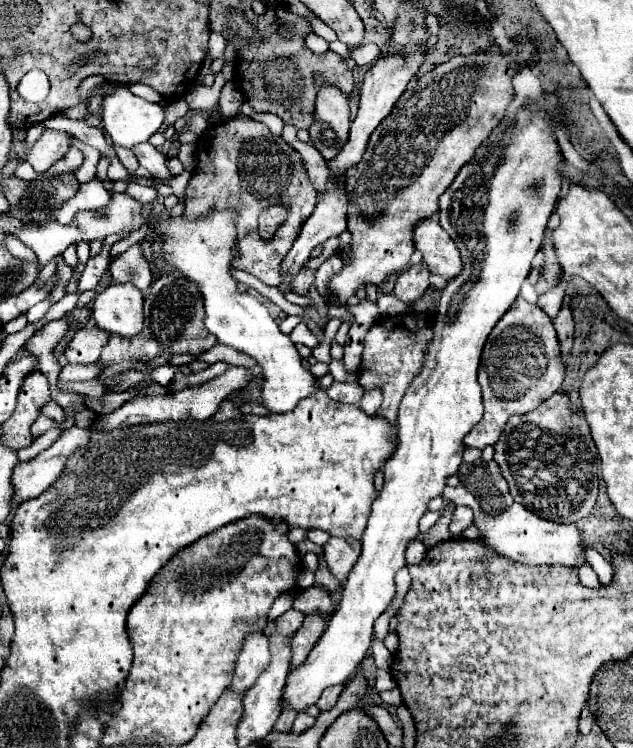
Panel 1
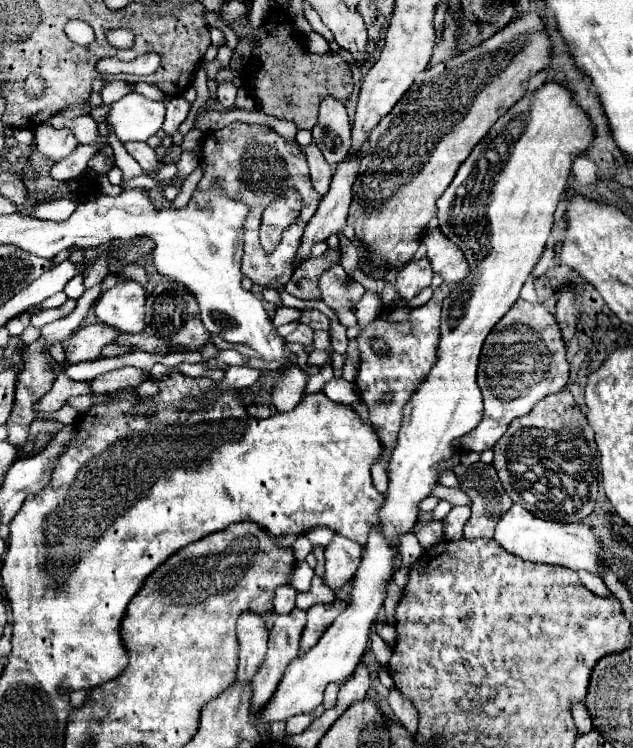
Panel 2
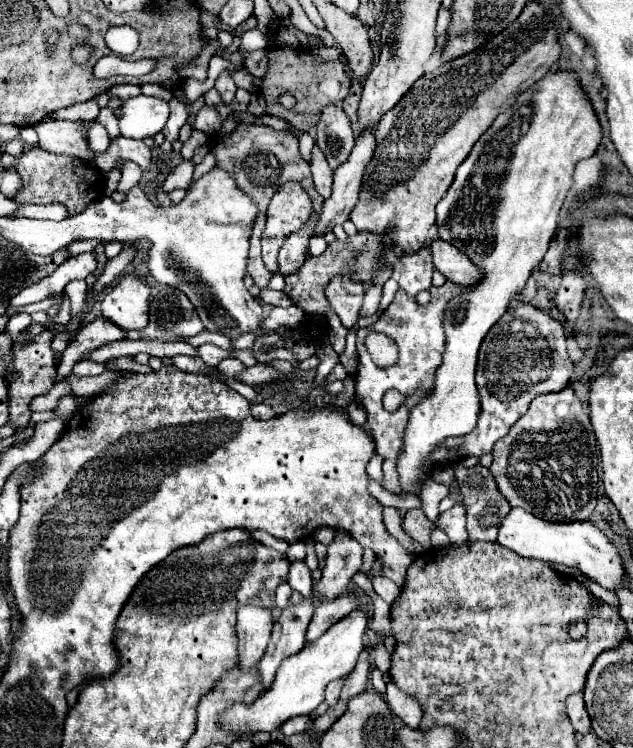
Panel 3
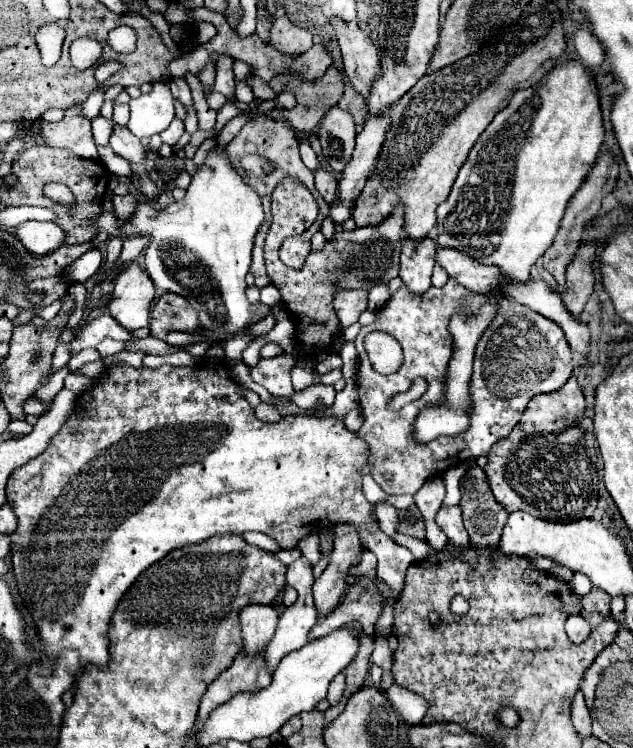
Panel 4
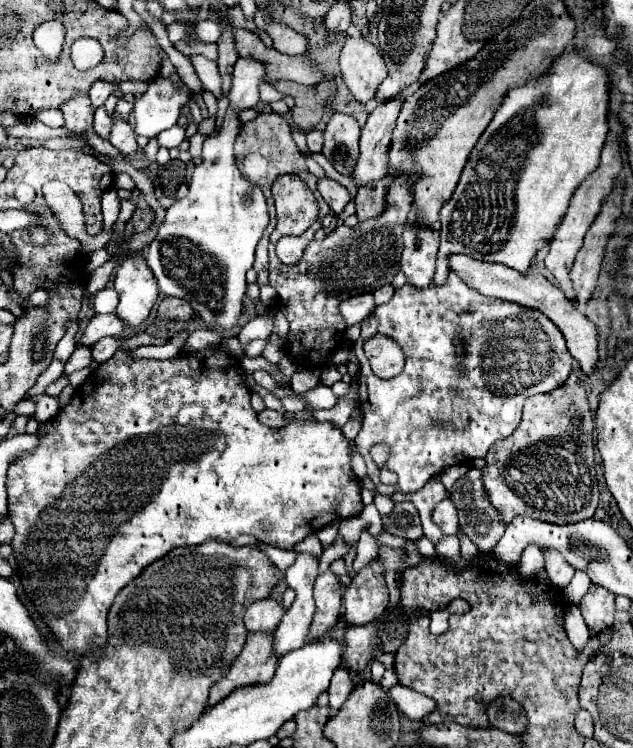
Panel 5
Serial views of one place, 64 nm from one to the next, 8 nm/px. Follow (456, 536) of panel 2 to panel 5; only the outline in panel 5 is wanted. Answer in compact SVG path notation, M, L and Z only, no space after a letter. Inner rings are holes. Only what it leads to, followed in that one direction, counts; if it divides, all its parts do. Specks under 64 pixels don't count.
M446 498L442 502L438 502L432 510L432 522L444 532L444 534L456 534L460 530L460 524L458 524L458 512L454 508L454 504Z

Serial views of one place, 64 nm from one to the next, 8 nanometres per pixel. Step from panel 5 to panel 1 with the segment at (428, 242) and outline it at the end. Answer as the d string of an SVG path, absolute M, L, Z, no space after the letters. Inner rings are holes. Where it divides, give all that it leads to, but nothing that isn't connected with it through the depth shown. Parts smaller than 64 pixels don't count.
M418 262L398 274L398 280L394 286L394 296L398 296L406 304L412 304L424 296L428 286L430 286L428 266L424 262Z

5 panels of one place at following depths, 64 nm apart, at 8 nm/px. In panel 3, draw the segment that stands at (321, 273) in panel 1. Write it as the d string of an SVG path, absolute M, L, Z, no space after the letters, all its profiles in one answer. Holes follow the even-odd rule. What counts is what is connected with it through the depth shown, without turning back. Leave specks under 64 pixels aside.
M336 276L326 286L326 298L334 312L338 314L344 328L352 328L358 322L362 300L364 300L364 286L354 284L344 276Z

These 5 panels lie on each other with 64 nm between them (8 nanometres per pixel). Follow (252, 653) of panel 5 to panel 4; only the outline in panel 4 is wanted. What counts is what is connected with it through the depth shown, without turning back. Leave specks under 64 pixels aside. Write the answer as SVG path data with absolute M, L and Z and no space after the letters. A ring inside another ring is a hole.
M240 652L232 666L208 686L200 704L196 726L200 728L208 720L210 712L230 700L236 692L258 692L266 688L270 680L272 672L264 666L264 652L260 652L260 656L244 656L244 652Z

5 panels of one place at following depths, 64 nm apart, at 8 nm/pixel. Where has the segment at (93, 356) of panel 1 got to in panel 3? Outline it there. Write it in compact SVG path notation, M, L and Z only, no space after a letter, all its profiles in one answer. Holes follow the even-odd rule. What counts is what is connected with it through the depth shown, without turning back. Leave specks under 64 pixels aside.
M104 316L92 320L90 324L86 324L76 332L74 340L70 340L68 348L64 350L62 364L56 370L56 378L64 380L72 372L72 366L82 358L82 354L96 350L102 344L124 340L124 338L126 338L126 332L122 328L116 328L116 324L112 324L110 320L104 320Z

